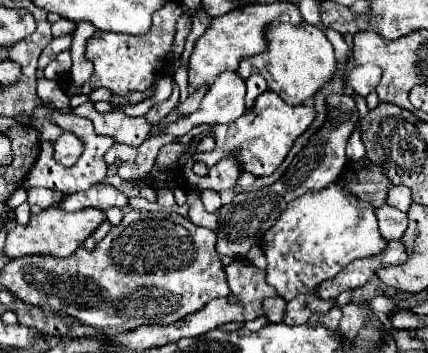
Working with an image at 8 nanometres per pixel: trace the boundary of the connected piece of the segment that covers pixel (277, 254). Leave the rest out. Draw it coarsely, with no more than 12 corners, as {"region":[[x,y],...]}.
{"region":[[342,179],[292,201],[260,243],[292,301],[384,251]]}

